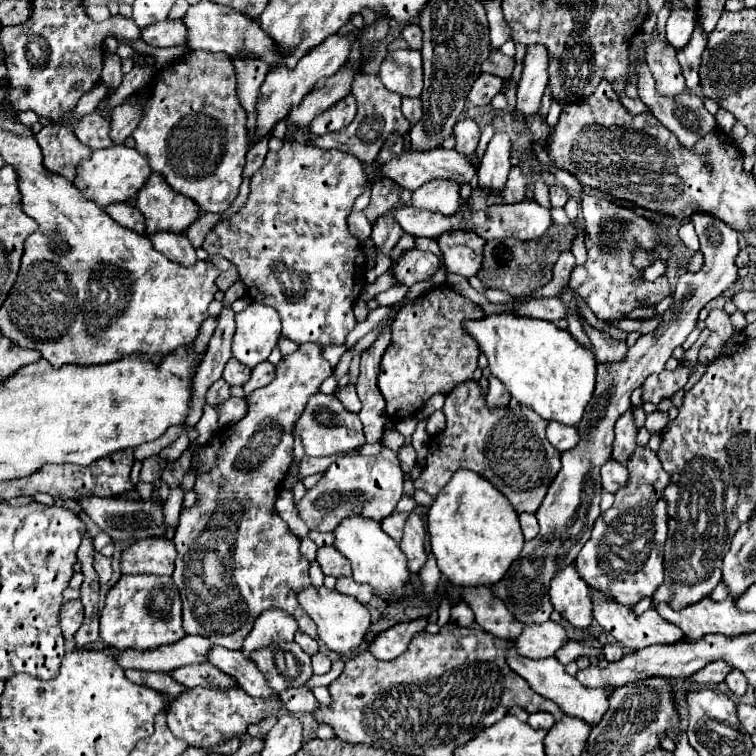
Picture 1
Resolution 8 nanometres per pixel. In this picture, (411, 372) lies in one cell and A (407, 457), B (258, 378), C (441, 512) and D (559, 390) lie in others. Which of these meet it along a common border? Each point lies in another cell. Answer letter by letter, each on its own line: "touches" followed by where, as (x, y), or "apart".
A: apart
B: apart
C: apart
D: touches (471, 334)

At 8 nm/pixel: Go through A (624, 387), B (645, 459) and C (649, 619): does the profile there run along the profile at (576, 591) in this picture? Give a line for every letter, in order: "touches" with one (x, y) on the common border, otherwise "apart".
A: touches (550, 585)
B: touches (580, 578)
C: touches (592, 606)

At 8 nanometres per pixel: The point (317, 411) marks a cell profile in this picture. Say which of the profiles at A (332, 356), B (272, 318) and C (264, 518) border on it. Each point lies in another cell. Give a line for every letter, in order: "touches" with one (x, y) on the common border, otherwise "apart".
A: apart
B: apart
C: touches (302, 413)

